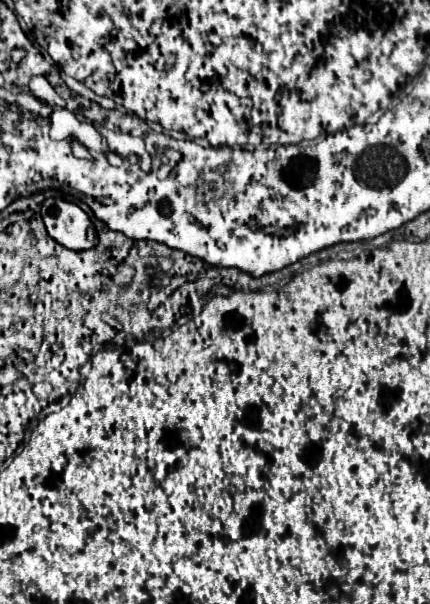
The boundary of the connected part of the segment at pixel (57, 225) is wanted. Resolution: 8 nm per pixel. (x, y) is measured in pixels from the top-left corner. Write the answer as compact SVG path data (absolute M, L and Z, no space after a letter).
M46 199L42 203L42 219L52 239L72 251L86 251L96 247L98 233L78 205L64 199Z

